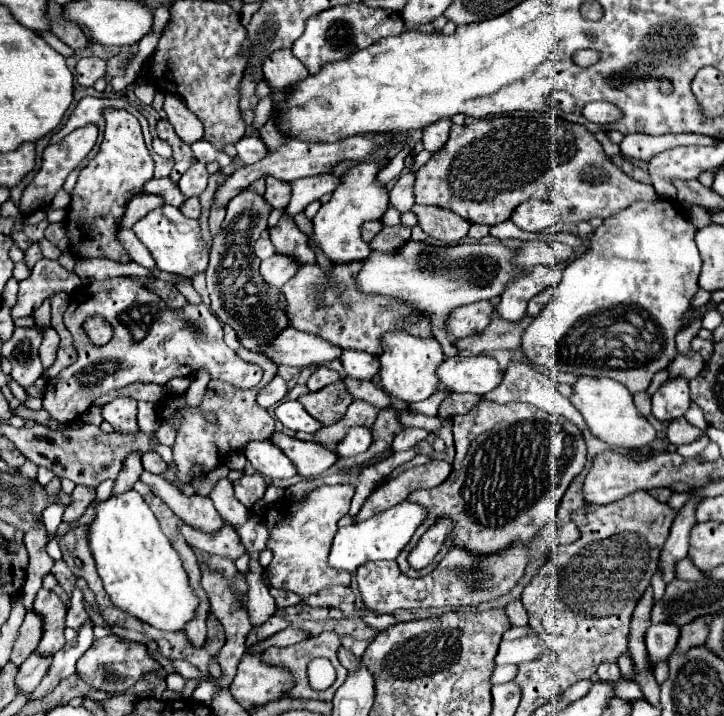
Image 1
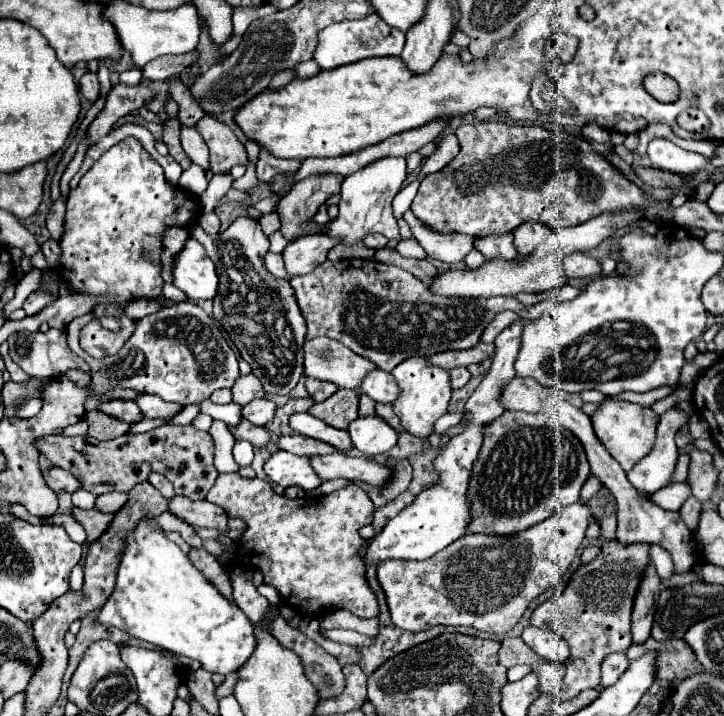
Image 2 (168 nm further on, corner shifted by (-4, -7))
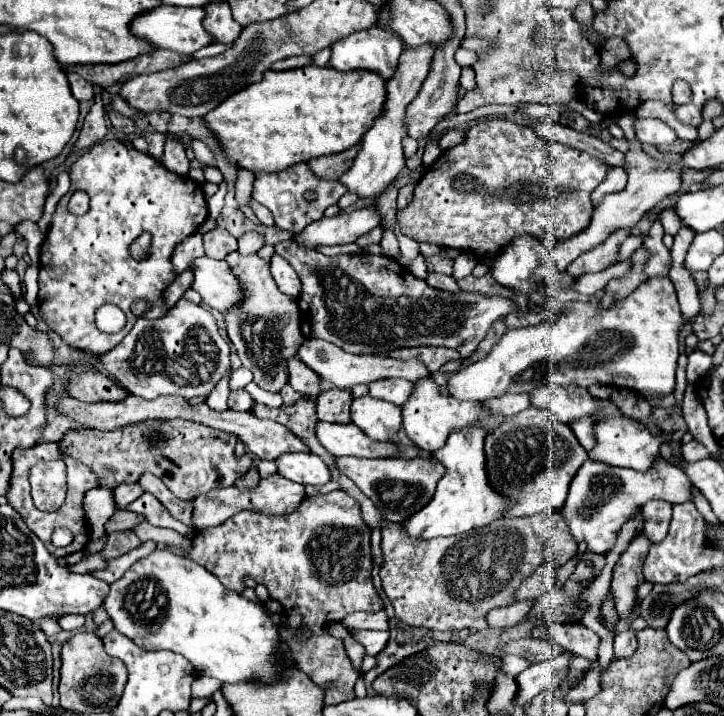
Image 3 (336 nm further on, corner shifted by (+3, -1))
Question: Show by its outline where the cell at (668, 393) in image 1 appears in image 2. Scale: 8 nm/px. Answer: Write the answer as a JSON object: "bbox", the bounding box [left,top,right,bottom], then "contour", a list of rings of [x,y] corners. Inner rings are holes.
{"bbox":[628,407,690,495],"contour":[[[672,407],[664,415],[660,415],[652,451],[644,459],[640,459],[640,463],[636,463],[632,471],[628,471],[628,481],[632,481],[636,489],[652,495],[660,487],[668,485],[678,459],[674,435],[688,423],[688,419],[690,417],[678,407]]]}

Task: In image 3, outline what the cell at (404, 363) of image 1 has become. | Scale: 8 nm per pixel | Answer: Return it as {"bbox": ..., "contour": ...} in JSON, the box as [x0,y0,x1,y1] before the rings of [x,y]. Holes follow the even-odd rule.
{"bbox":[403,377,503,453],"contour":[[[425,377],[425,381],[417,381],[413,397],[409,397],[409,401],[403,405],[403,429],[407,437],[427,453],[439,451],[453,431],[479,423],[485,429],[485,433],[493,433],[503,421],[503,415],[487,411],[477,401],[457,401],[455,397],[443,397],[439,385],[431,377]]]}

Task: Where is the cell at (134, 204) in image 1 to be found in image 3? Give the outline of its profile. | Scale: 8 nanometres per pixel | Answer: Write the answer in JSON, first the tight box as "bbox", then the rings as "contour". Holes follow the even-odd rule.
{"bbox":[161,141,189,175],"contour":[[[165,141],[165,153],[163,153],[161,163],[177,175],[187,175],[189,171],[189,159],[179,141]]]}

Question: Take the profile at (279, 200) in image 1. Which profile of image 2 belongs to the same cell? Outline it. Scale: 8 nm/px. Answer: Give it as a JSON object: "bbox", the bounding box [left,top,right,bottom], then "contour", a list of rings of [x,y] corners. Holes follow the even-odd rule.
{"bbox":[260,213,280,235],"contour":[[[266,213],[266,215],[260,215],[260,225],[262,225],[262,231],[266,235],[272,235],[274,231],[280,229],[280,219],[278,219],[278,213]]]}

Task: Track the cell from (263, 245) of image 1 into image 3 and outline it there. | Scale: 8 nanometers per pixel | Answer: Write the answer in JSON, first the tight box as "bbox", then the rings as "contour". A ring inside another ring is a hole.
{"bbox":[271,255,301,299],"contour":[[[273,255],[273,259],[271,259],[271,273],[273,273],[275,283],[277,283],[281,293],[285,293],[285,295],[289,295],[293,299],[299,297],[299,293],[301,293],[301,279],[295,273],[295,269],[287,265],[287,261],[283,257]]]}

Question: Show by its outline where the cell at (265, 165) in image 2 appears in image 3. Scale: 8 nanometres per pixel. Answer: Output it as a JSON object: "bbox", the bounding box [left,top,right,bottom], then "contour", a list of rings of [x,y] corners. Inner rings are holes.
{"bbox":[253,163,347,233],"contour":[[[307,163],[293,165],[281,173],[257,173],[255,187],[253,187],[253,199],[261,205],[265,205],[275,219],[275,225],[279,229],[287,229],[291,233],[301,233],[309,223],[319,221],[323,217],[323,211],[329,205],[335,205],[343,195],[347,193],[345,185],[339,181],[323,181],[313,175],[313,171],[307,167]],[[305,191],[315,191],[317,199],[307,201],[303,199]]]}

